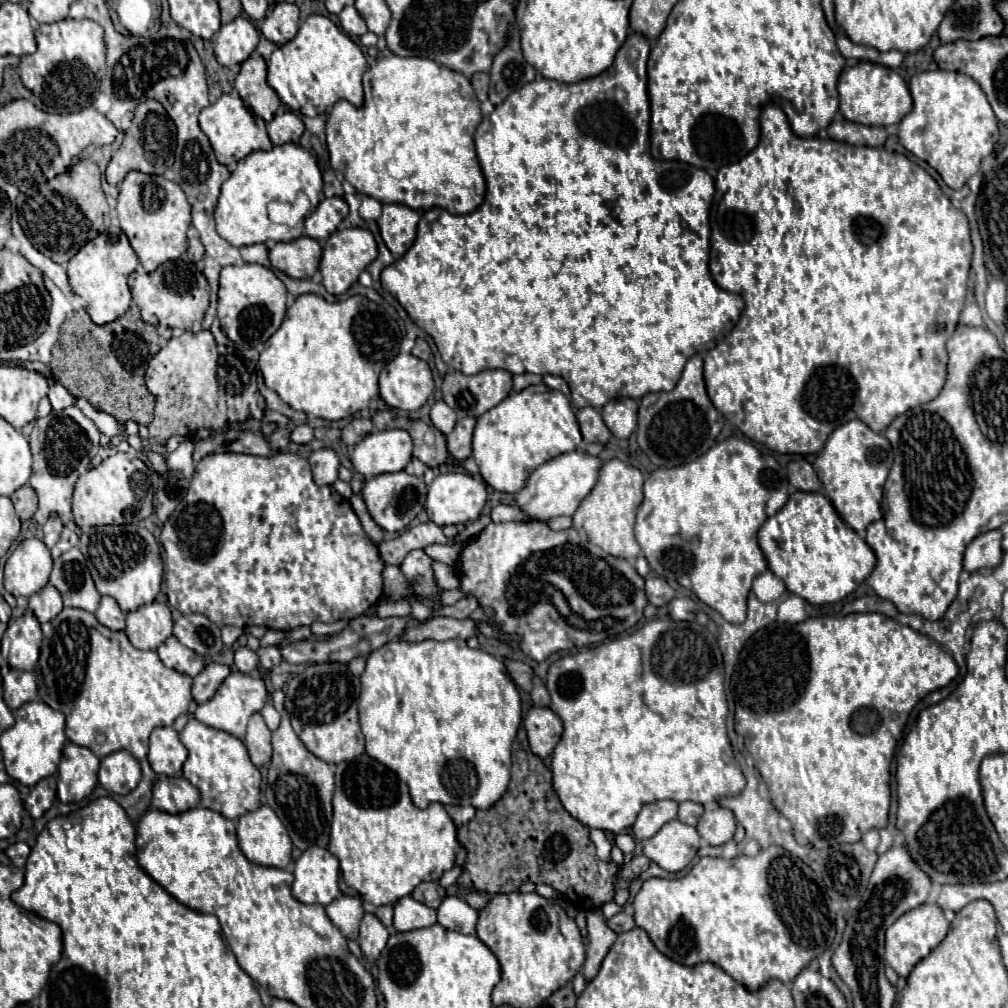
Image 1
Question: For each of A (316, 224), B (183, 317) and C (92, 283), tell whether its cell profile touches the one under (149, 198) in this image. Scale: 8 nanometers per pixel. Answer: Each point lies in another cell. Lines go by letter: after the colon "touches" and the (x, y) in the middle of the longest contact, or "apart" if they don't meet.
A: apart
B: touches (160, 265)
C: touches (130, 244)

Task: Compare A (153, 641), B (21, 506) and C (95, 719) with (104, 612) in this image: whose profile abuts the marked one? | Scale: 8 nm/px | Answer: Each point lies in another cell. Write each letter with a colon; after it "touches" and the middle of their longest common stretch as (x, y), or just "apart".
A: touches (125, 621)
B: apart
C: touches (104, 625)

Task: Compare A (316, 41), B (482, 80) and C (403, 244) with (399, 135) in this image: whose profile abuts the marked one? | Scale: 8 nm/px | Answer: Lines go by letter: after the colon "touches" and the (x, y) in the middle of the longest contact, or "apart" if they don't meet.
A: touches (348, 100)
B: touches (474, 90)
C: touches (403, 204)

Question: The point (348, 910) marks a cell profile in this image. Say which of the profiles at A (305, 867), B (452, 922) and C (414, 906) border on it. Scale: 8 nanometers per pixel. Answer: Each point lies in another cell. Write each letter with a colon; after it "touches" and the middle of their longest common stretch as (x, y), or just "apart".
A: touches (333, 900)
B: apart
C: apart

